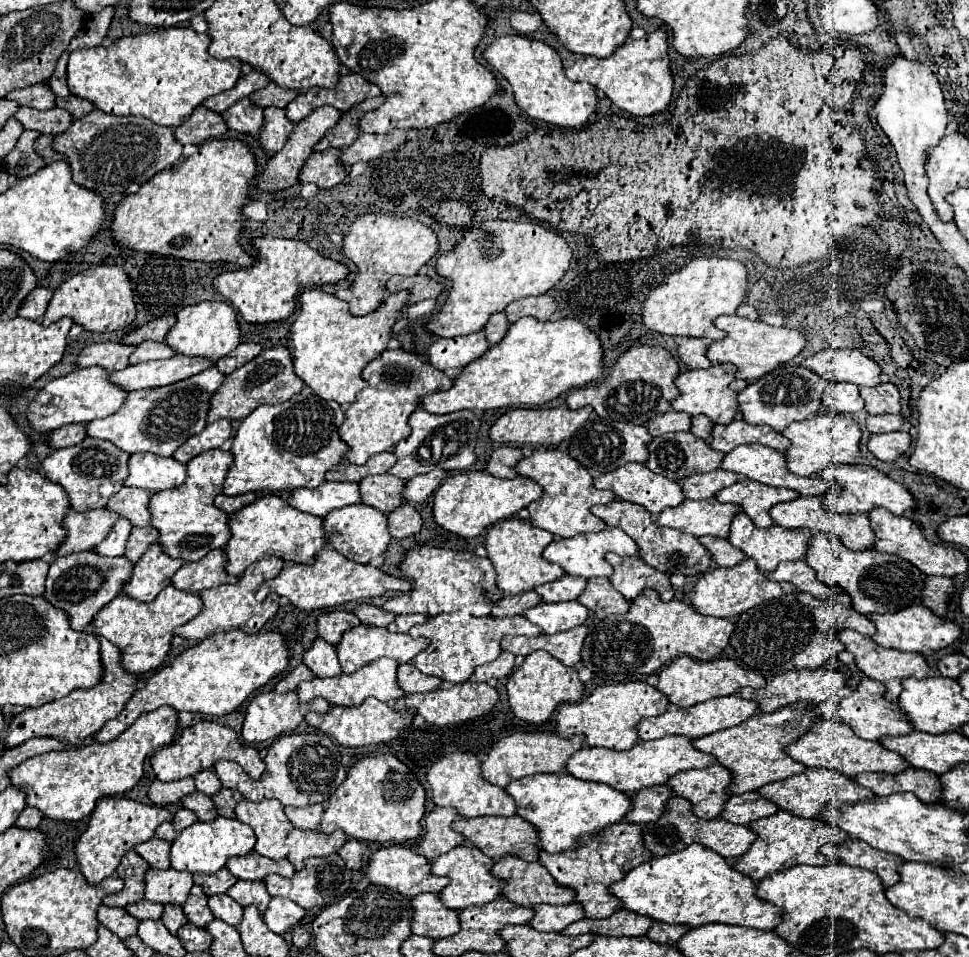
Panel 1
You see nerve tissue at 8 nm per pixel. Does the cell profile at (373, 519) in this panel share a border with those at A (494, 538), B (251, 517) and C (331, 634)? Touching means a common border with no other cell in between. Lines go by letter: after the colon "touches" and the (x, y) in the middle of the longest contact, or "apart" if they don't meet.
A: apart
B: touches (323, 532)
C: apart

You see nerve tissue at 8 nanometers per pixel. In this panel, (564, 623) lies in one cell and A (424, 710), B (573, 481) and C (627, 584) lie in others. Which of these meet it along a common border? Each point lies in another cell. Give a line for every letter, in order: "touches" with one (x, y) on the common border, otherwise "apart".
A: apart
B: apart
C: apart

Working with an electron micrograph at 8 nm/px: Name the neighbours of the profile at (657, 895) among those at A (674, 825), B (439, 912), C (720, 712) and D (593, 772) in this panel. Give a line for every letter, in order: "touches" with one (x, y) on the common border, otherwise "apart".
A: touches (698, 844)
B: apart
C: apart
D: apart

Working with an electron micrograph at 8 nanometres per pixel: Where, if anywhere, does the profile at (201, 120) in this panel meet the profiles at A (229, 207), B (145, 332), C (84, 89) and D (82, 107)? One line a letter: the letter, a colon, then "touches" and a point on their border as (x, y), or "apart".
A: touches (208, 139)
B: apart
C: touches (188, 117)
D: apart

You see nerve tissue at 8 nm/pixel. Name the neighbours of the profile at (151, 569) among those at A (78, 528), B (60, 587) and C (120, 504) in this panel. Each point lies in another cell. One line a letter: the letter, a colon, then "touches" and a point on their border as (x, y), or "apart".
A: apart
B: touches (128, 579)
C: apart

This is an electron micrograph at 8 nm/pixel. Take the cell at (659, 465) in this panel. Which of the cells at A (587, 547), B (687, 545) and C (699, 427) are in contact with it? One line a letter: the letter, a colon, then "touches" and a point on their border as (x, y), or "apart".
A: apart
B: apart
C: touches (698, 436)

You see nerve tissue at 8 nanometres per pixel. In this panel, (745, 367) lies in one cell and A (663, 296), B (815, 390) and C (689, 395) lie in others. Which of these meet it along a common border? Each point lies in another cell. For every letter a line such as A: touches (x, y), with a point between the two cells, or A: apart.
A: touches (719, 328)
B: touches (767, 372)
C: touches (729, 363)

